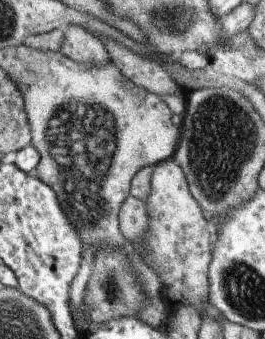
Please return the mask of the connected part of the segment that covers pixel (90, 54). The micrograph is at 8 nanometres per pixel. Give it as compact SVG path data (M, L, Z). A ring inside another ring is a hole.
M78 25L64 28L59 52L69 60L82 65L102 67L109 62L103 45L88 30Z

